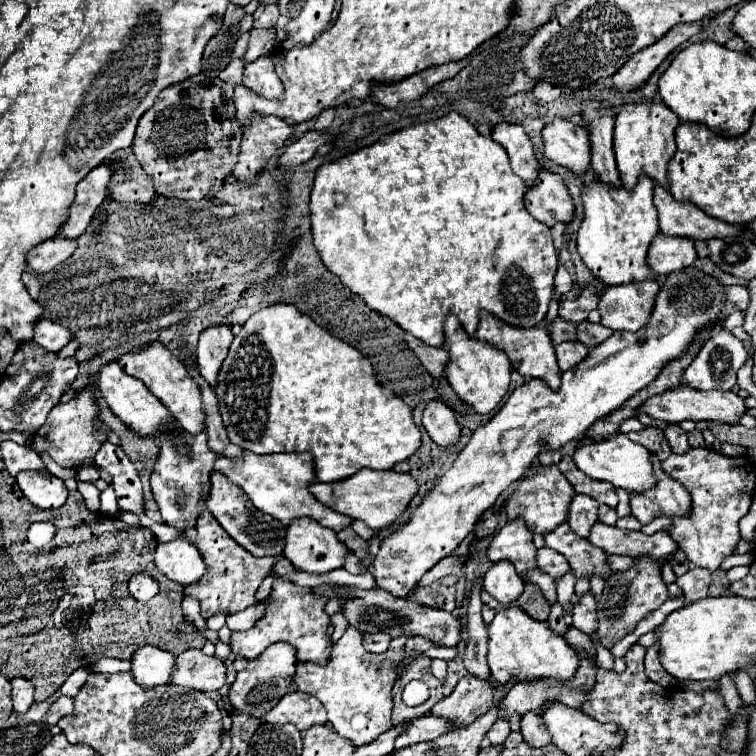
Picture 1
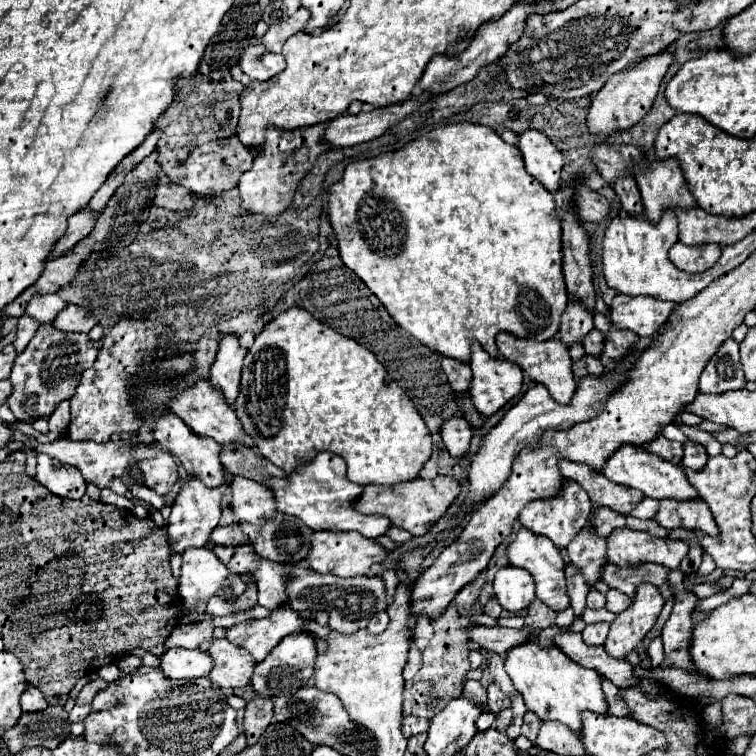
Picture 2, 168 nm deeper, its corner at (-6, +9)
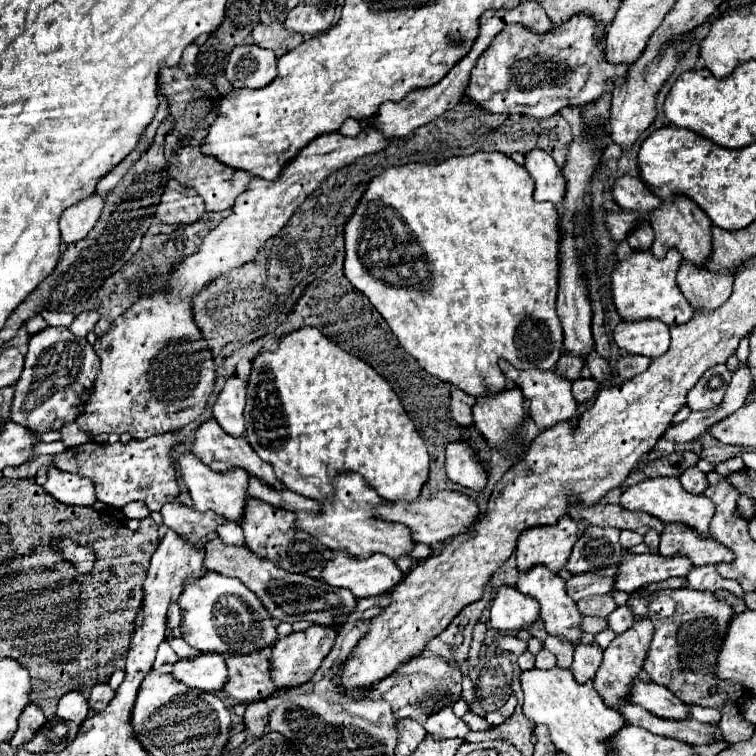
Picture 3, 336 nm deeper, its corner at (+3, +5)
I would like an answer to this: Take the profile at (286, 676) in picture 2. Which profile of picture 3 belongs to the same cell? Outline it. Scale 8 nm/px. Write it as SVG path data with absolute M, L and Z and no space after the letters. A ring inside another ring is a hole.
M312 624L304 632L292 632L286 638L280 638L272 646L270 656L270 678L278 688L300 688L304 682L312 678L312 674L318 670L324 656L330 652L336 638L336 630L322 624Z

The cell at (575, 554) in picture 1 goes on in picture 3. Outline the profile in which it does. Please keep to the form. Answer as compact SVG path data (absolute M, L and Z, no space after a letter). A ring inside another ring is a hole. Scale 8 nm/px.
M640 588L630 594L628 606L640 616L648 616L654 622L654 638L648 648L648 656L644 658L644 670L648 676L674 692L686 704L700 704L710 708L722 708L722 702L730 698L732 702L740 704L748 692L744 688L732 686L718 686L720 680L712 674L712 664L716 660L720 640L724 640L728 622L732 618L732 608L726 602L716 600L710 592L700 592L692 588L680 590L656 590L646 592ZM710 688L718 688L716 694L710 694Z

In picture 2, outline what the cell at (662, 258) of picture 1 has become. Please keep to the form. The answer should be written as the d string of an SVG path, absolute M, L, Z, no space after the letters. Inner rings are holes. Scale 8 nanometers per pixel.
M677 242L671 252L671 262L687 272L687 274L701 274L705 270L709 270L721 256L721 248L717 248L717 244L709 244L709 248L689 248L681 242Z

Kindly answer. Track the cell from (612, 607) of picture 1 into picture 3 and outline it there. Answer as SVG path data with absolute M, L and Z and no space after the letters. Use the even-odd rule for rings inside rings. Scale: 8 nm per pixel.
M638 618L632 628L628 628L626 632L618 634L608 648L604 648L604 658L602 658L602 664L596 672L596 678L594 678L594 686L596 690L600 692L600 696L604 698L606 706L610 708L616 708L620 702L626 702L626 696L628 696L628 688L630 684L634 682L634 678L638 678L638 670L642 668L642 662L644 662L644 656L646 656L646 650L648 650L648 644L652 640L652 632L654 632L654 624L650 622L650 618Z

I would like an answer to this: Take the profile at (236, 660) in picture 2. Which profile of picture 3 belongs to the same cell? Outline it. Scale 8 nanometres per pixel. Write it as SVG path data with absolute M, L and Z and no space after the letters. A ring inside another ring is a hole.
M268 648L256 654L224 656L228 664L228 684L224 684L222 692L242 704L274 694L276 686L272 684L268 674L268 658Z

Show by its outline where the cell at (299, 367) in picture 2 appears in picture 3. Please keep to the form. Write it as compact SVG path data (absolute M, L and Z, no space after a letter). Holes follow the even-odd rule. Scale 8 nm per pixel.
M314 326L284 334L278 340L278 350L262 350L252 360L244 420L248 444L274 468L276 478L292 492L314 500L332 496L330 480L346 470L362 474L366 484L388 502L414 500L428 480L430 456L426 442L416 432L392 386L372 366L336 346Z

